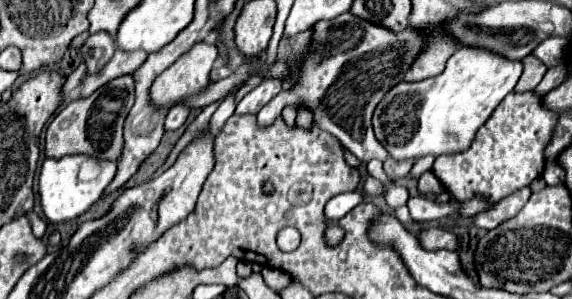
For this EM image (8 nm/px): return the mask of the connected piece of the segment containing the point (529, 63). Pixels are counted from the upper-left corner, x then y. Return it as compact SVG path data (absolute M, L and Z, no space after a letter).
M532 55L524 58L524 73L520 77L520 81L516 83L514 91L530 91L530 82L533 78L538 78L539 74L546 73L546 66Z

